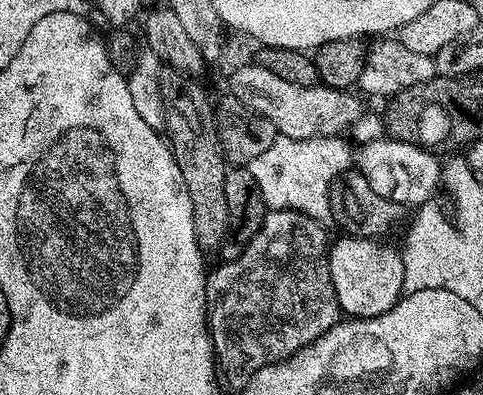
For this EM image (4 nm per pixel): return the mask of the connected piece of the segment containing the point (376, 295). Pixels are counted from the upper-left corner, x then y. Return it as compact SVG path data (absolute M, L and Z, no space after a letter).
M345 235L328 250L328 269L334 294L345 317L361 320L374 318L390 310L400 301L404 292L404 258L390 245L376 238Z

